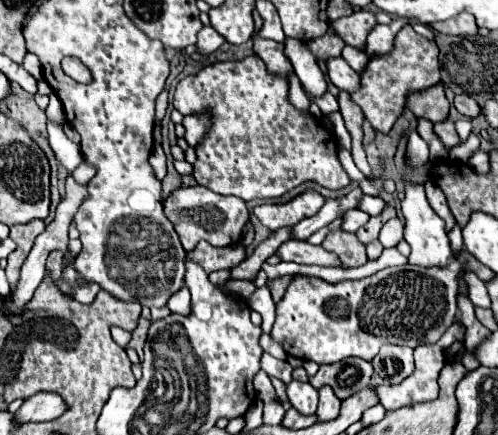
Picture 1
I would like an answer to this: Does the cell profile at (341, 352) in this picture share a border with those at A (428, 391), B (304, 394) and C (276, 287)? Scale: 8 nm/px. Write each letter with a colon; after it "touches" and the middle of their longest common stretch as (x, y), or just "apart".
A: touches (428, 343)
B: apart
C: touches (285, 289)

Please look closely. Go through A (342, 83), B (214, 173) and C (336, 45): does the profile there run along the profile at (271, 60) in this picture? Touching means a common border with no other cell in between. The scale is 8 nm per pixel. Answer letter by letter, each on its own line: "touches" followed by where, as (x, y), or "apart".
A: apart
B: touches (267, 67)
C: apart

